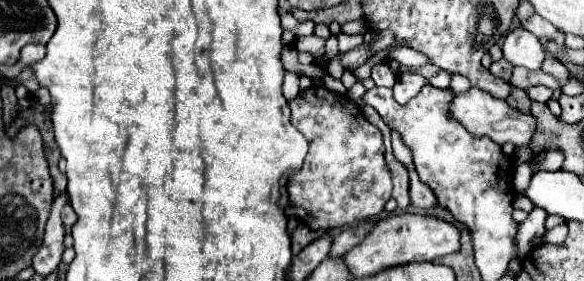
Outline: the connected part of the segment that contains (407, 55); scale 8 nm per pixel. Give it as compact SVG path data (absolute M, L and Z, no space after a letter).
M402 47L402 49L394 49L392 53L388 53L388 59L398 61L404 67L422 67L422 65L430 65L428 57L424 57L422 53L410 49L410 47Z

